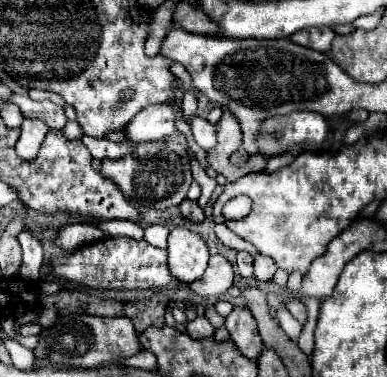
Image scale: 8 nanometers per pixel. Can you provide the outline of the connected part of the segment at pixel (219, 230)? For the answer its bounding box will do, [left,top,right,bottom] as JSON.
[214,223,257,257]

